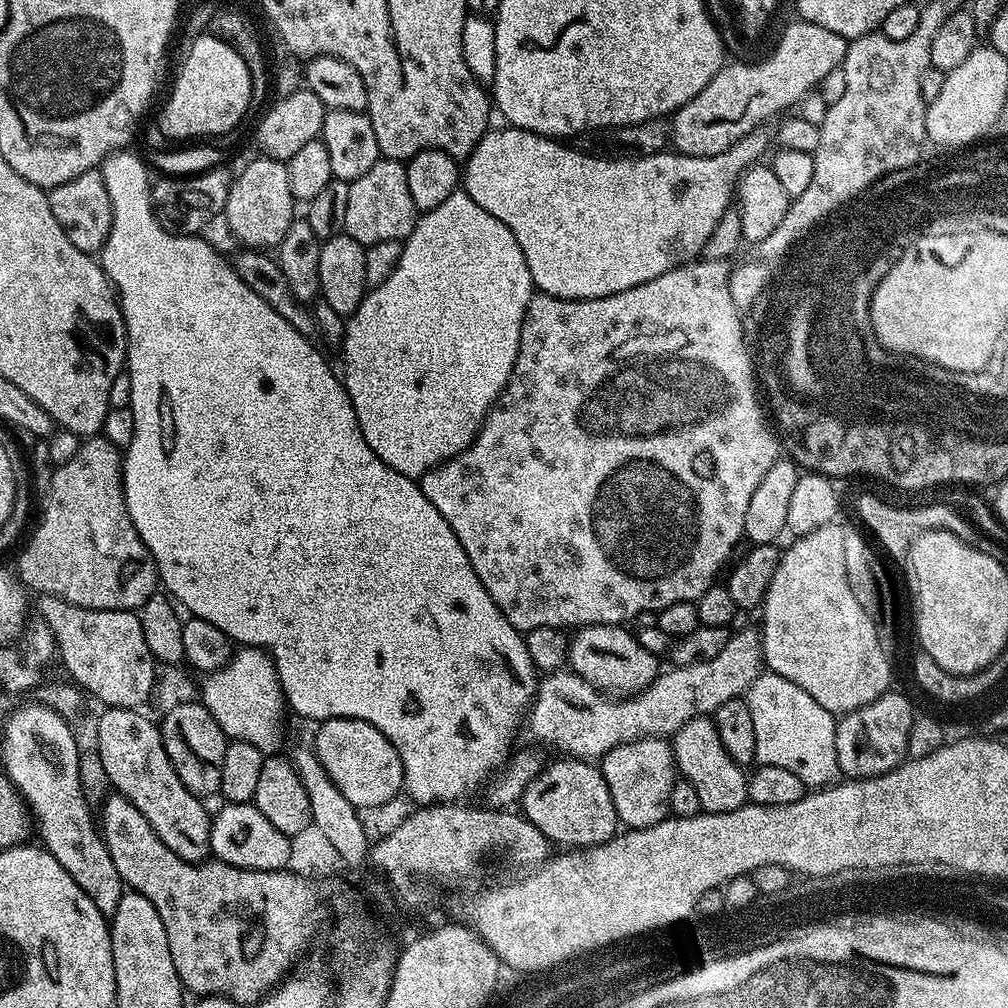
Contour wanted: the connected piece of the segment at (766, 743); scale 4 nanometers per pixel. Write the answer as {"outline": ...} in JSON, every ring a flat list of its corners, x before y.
{"outline":[[767,670,761,671,759,678,748,687,746,699,750,706,750,718,754,721,754,738,758,741,757,765,779,766,781,770,790,770,790,774,802,778,805,786,812,790,831,785,837,779,840,767,836,753,837,717,833,712,818,706,818,702,814,702,814,698,810,698,802,686,794,686,794,682]]}

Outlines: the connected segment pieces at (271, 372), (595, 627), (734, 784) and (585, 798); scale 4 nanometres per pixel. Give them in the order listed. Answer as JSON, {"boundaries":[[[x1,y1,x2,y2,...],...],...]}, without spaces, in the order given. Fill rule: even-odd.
{"boundaries":[[[121,150,112,153,104,159,104,163,100,165,99,169,102,178,106,182,106,194,110,194,112,225,110,226,110,234,98,253,98,259,100,267,103,268,104,273,112,281,128,334,126,380,128,376,129,401,127,400,127,403,134,414,134,438,129,442,122,456,124,497,126,498,126,510,130,514,142,542,154,558,159,583,163,587,164,584,168,587,166,589,167,595,177,605,185,604,190,610,188,612,193,617,213,623,214,626,224,631,232,642,240,646,262,648,269,653,280,679,280,689,284,691,287,707,291,711,293,708,298,715,305,716,308,720,317,719,316,721,319,721,321,719,320,708,336,708,334,710,336,716,348,716,351,720,370,722,382,734,386,734,386,738,392,743,394,750,398,750,398,758,402,758,402,766,404,767,403,791,406,796,408,792,410,799,417,800,415,802,417,805,427,806,441,802,460,802,463,801,463,796,468,796,471,792,477,791,476,793,479,793,482,786,487,785,493,773,503,768,504,761,508,759,513,751,512,739,515,738,519,726,521,729,522,721,525,719,528,709,532,706,532,698,536,695,538,669,532,664,532,659,526,650,526,642,520,629,514,627,505,618,500,607,494,602,494,598,490,598,486,586,482,586,478,574,474,574,474,570,470,566,470,558,466,554,462,542,458,542,454,530,448,525,446,518,442,518,442,514,438,514,434,502,430,502,430,498,426,498,426,494,420,489,419,483,413,477,398,474,398,470,386,466,382,462,382,458,378,458,378,454,374,454,374,450,370,450,370,446,358,426,354,406,350,402,348,391,344,388,341,377,337,373,336,376,332,373,332,368,324,361,323,354,312,345,313,341,309,337,303,336,294,326,290,326,290,322,286,322,286,318,282,318,282,314,278,314,278,310,274,310,274,306,270,306,270,302,262,302,262,298,258,298,258,294,254,294,254,290,250,290,250,286,246,286,242,282,242,278,238,278,236,269,232,267,231,259,225,253,219,252,208,245,199,235,179,236,173,232,168,232,161,226,159,220,156,219,156,213,152,206,153,181,148,180,149,165,144,160,143,162,140,161,132,153,132,150]],[[591,624,579,629,568,645,567,663,571,671,613,698,636,695,650,686,662,671,662,665,656,661,657,653,646,650,626,629,618,624]],[[681,730,675,733,674,751,679,775,696,787,698,802,704,812,738,810,748,800,745,773,740,773,743,772,741,765,734,763,730,754,726,754,716,731,696,732,691,736,688,730]],[[556,758,547,765,539,776,534,778,524,788,522,801,522,815,525,820,534,825,553,845,564,844,565,849,579,850,581,848,595,848,597,844,604,844,611,840,618,832,618,821,614,802,610,798,610,790,606,786,606,778,600,773,595,763,579,758]]]}

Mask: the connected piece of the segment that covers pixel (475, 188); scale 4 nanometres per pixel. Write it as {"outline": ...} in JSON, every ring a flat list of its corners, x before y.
{"outline":[[765,122,759,124,754,130,750,130,750,134,746,134,738,142,734,142,734,146,730,146,730,150,726,150,721,156,681,156,675,151,665,150,657,156,634,158,633,160,613,160,611,156,594,156,591,151,581,150,571,143,561,142,551,136,539,136,530,130,511,126,503,127,493,127,485,132,476,149,466,157,466,163,462,168,463,191,467,192,470,198,474,198,474,202,478,202,478,206,482,206,482,210,486,210,486,214,494,214,494,218,498,218,498,222,502,222,510,230,510,234,514,234,514,238,518,238,518,246,522,246,526,266,530,266,530,278,535,291,563,300,606,298,610,294,618,294,622,290,642,286,682,264,695,261,704,251,706,238,710,238,710,234,714,234,714,226,718,226,722,214,730,211,731,204,728,203,733,203,740,177,749,168,759,165,763,161,760,159,764,155,766,155,765,157,769,155,768,147,773,147,774,144,773,125]]}

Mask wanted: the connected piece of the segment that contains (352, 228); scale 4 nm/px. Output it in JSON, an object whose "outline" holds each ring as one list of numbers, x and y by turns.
{"outline":[[381,158,378,162,374,162,374,166,370,166,370,170,366,170,366,174,362,174,362,178,351,181,348,189,350,199,346,205,346,222,344,223,344,232,347,236,365,246,391,240,401,242,407,240,412,227,416,225,418,209,414,206,414,198,410,198,410,186,406,186,406,167,401,161]]}

